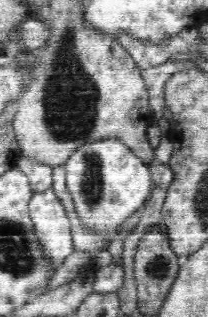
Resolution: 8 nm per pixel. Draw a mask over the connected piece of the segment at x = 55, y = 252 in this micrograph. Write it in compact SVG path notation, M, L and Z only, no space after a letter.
M49 188L34 193L28 206L42 249L60 266L73 252L70 220L63 203L53 188Z

